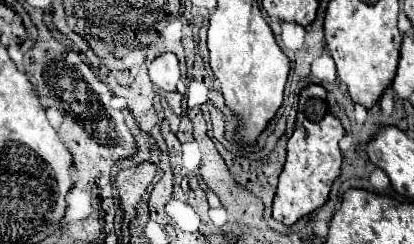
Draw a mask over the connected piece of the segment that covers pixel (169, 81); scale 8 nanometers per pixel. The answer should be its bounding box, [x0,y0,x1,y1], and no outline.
[149,54,179,92]

